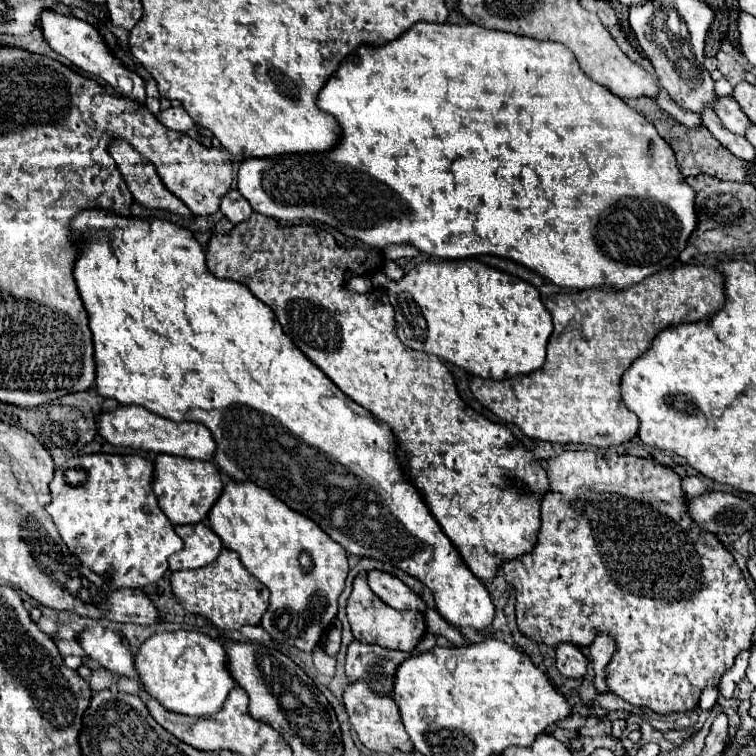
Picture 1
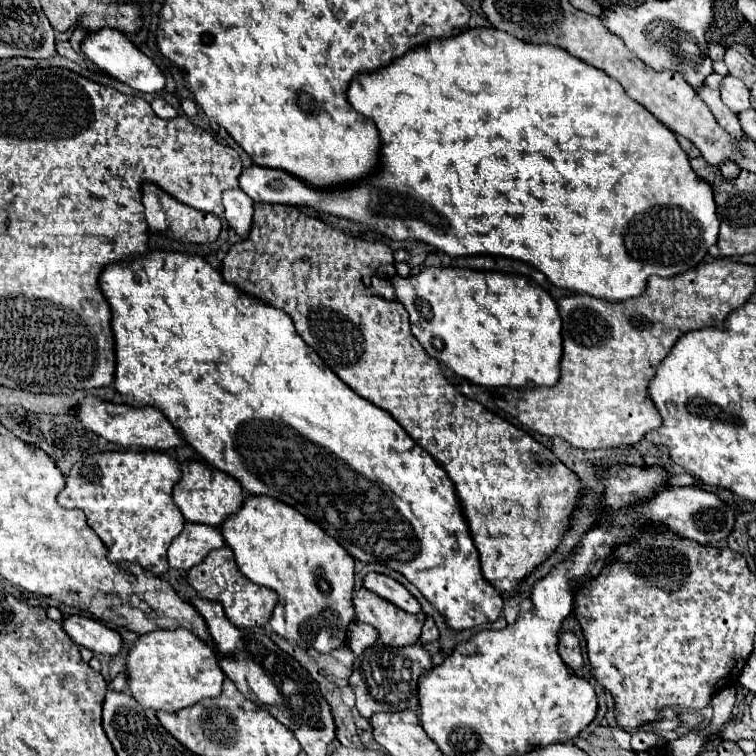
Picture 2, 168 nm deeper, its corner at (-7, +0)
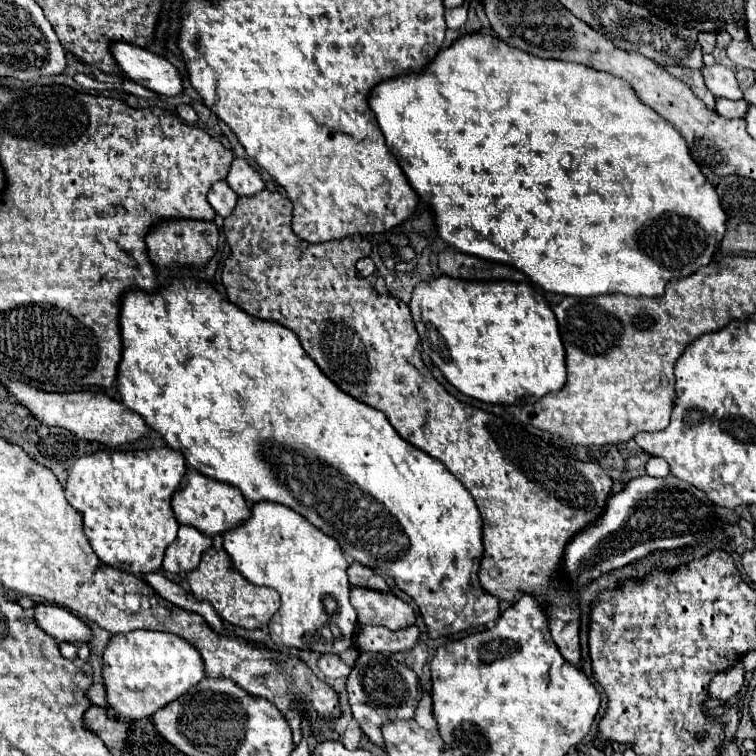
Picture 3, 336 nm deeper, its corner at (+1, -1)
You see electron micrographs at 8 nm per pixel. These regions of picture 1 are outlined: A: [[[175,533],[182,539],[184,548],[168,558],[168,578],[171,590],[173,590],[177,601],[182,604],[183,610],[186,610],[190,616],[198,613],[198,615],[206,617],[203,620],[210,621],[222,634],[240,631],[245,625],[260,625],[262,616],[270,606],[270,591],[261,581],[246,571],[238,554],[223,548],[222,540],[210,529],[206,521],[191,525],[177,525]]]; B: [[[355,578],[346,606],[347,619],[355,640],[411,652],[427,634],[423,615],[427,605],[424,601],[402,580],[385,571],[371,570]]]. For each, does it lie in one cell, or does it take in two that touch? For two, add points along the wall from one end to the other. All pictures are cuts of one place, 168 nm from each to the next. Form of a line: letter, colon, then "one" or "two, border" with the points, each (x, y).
A: two, border (223, 548), (215, 559), (203, 566), (171, 571), (169, 573)
B: two, border (366, 573), (366, 585), (387, 605), (397, 610), (416, 609), (422, 612)

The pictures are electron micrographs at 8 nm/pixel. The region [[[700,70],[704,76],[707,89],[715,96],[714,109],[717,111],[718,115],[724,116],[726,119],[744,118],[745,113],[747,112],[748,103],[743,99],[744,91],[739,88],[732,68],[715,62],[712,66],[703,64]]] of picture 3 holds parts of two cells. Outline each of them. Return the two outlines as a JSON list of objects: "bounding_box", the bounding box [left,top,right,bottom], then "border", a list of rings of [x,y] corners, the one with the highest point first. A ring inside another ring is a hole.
[{"bounding_box":[701,62,744,100],"border":[[[715,62],[712,66],[702,65],[701,73],[705,79],[707,89],[715,98],[725,97],[729,100],[743,99],[744,91],[738,86],[732,68]]]},{"bounding_box":[715,97,748,119],"border":[[[725,97],[715,98],[715,111],[726,119],[744,118],[748,103],[744,100],[729,100]]]}]

